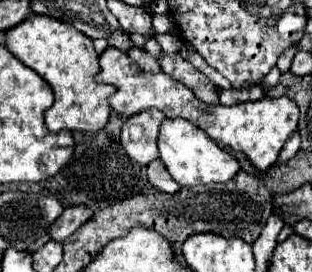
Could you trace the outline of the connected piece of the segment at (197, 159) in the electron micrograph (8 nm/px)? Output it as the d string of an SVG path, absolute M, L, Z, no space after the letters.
M165 119L161 123L157 149L159 149L159 159L165 163L173 181L177 181L183 187L225 183L239 171L239 163L233 155L219 149L217 143L205 131L197 129L197 125L185 119Z

